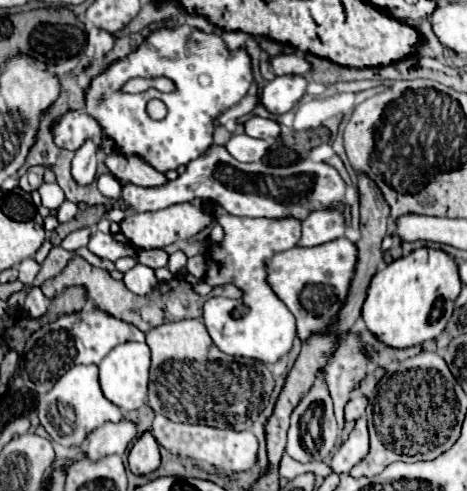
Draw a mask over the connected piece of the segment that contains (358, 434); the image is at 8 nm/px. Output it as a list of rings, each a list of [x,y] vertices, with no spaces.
[[[358,419],[354,431],[350,433],[350,437],[340,445],[340,449],[334,453],[332,457],[332,469],[336,473],[348,473],[354,465],[358,465],[366,453],[370,449],[370,441],[368,441],[368,427],[366,421]]]

